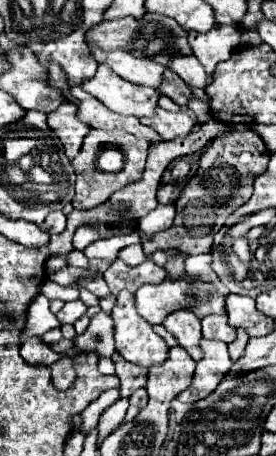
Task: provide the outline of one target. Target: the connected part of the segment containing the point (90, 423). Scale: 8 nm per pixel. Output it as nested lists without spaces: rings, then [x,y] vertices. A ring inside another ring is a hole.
[[[108,390],[108,392],[100,394],[100,398],[98,398],[98,400],[94,400],[92,404],[88,404],[88,408],[80,414],[80,418],[82,418],[80,432],[82,432],[84,436],[88,436],[88,434],[96,428],[100,414],[102,414],[110,404],[114,404],[118,398],[120,398],[118,390]]]

